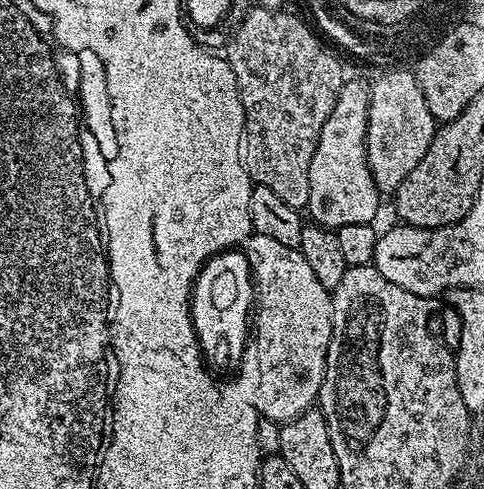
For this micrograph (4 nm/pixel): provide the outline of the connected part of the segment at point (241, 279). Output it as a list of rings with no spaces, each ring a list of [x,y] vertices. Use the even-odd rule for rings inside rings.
[[[225,250],[213,253],[196,276],[189,305],[192,324],[195,326],[195,339],[200,343],[203,359],[207,363],[209,361],[213,369],[239,367],[250,332],[253,304],[252,274],[243,251]]]

